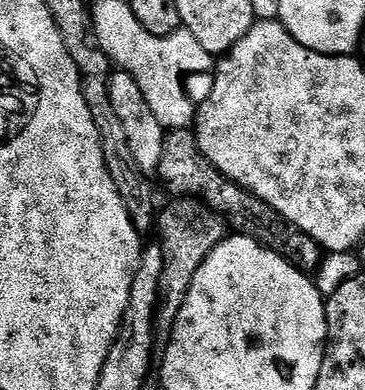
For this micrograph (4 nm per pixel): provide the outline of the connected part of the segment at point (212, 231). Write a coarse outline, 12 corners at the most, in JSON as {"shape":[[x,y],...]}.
{"shape":[[200,198],[160,211],[155,346],[165,351],[195,272],[227,236]]}

